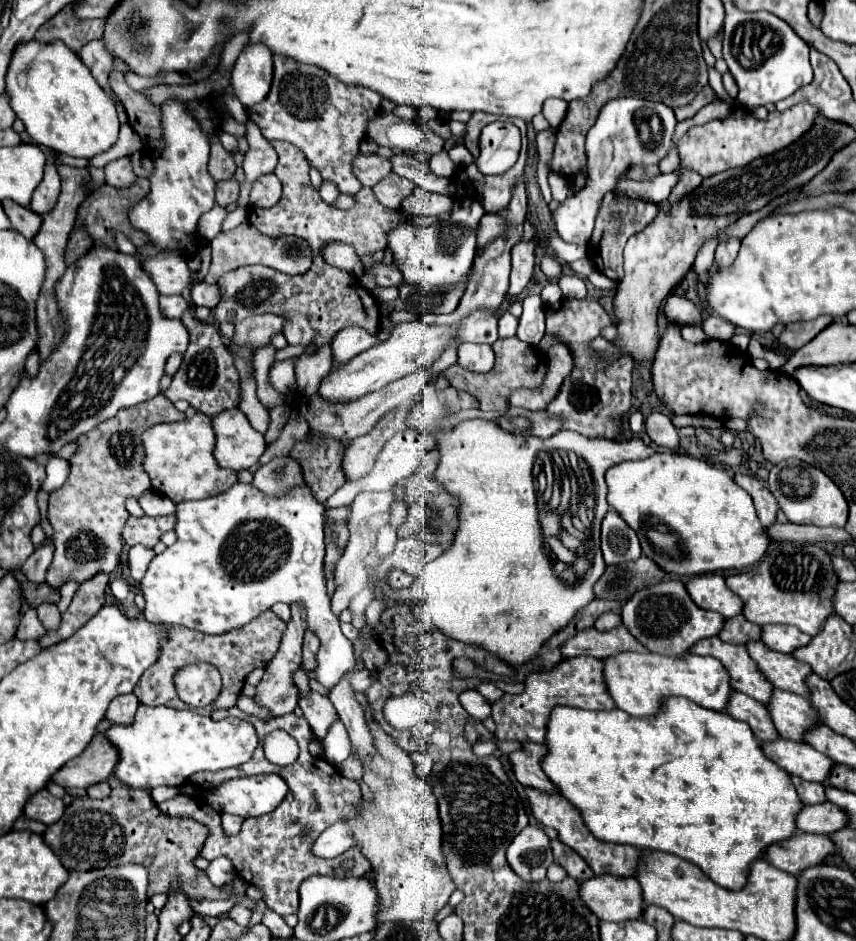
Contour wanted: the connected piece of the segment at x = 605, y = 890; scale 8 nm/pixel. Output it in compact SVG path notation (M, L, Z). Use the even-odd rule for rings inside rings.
M594 876L580 884L580 896L586 906L606 922L640 920L644 914L642 888L636 878Z

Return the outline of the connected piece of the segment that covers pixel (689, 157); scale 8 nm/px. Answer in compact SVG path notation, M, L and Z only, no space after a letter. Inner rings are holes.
M796 104L782 112L770 112L768 120L758 120L746 108L734 108L730 116L724 120L710 120L708 124L693 126L678 142L678 153L681 165L689 167L698 174L714 176L716 172L724 172L728 168L742 168L756 158L770 156L784 146L790 146L800 136L804 136L812 126L818 110L810 104ZM748 114L748 120L742 118ZM704 146L704 148L700 148Z

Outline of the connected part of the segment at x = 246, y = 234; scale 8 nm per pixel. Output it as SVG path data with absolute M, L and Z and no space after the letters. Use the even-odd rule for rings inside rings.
M240 224L238 228L230 230L230 232L220 232L210 242L210 248L212 248L212 264L206 274L208 284L216 284L222 274L236 270L240 266L248 266L248 264L268 266L268 268L274 268L284 274L302 274L312 264L308 242L304 242L300 238L288 238L288 236L268 238L268 236L260 234L252 224Z

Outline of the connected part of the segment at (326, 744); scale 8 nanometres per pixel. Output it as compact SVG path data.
M338 720L336 724L332 724L326 737L322 740L322 748L324 748L324 758L338 768L350 754L350 742L348 742L348 734L344 730L344 724Z

